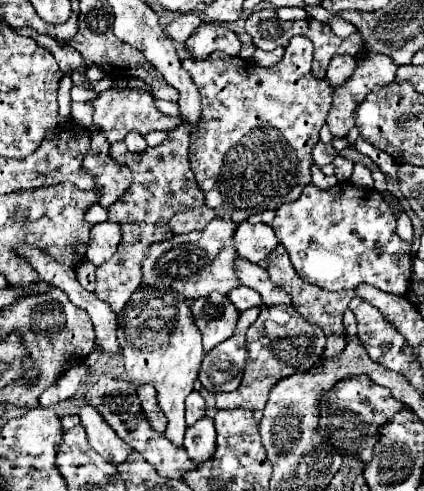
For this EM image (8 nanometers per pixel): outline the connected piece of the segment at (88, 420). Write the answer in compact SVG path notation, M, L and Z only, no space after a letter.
M84 405L78 409L78 417L82 427L86 429L86 437L90 447L104 457L104 461L112 461L114 465L124 463L124 459L130 455L130 447L120 441L120 437L112 431L112 427L100 417L98 409L92 409L90 405Z

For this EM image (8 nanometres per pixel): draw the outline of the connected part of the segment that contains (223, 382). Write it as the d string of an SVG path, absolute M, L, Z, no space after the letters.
M252 307L248 311L244 311L238 319L236 325L236 333L232 335L232 339L222 341L220 347L216 347L214 353L214 361L212 363L202 363L200 367L200 381L208 391L236 391L242 375L244 375L244 365L246 365L246 329L256 321L260 309Z

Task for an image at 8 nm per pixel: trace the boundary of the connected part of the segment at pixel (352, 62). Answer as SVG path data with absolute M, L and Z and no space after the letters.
M336 55L330 61L330 67L326 71L326 81L332 89L338 89L356 69L356 59L352 55Z

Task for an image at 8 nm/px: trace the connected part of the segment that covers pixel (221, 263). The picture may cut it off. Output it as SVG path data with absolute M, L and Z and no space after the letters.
M216 217L206 225L204 231L192 231L174 235L172 241L154 243L150 247L148 257L144 259L144 285L162 285L162 289L184 295L186 299L198 299L218 291L228 295L234 287L240 287L240 279L236 277L236 269L232 265L240 259L236 247L232 245L232 233L236 225L230 217Z

